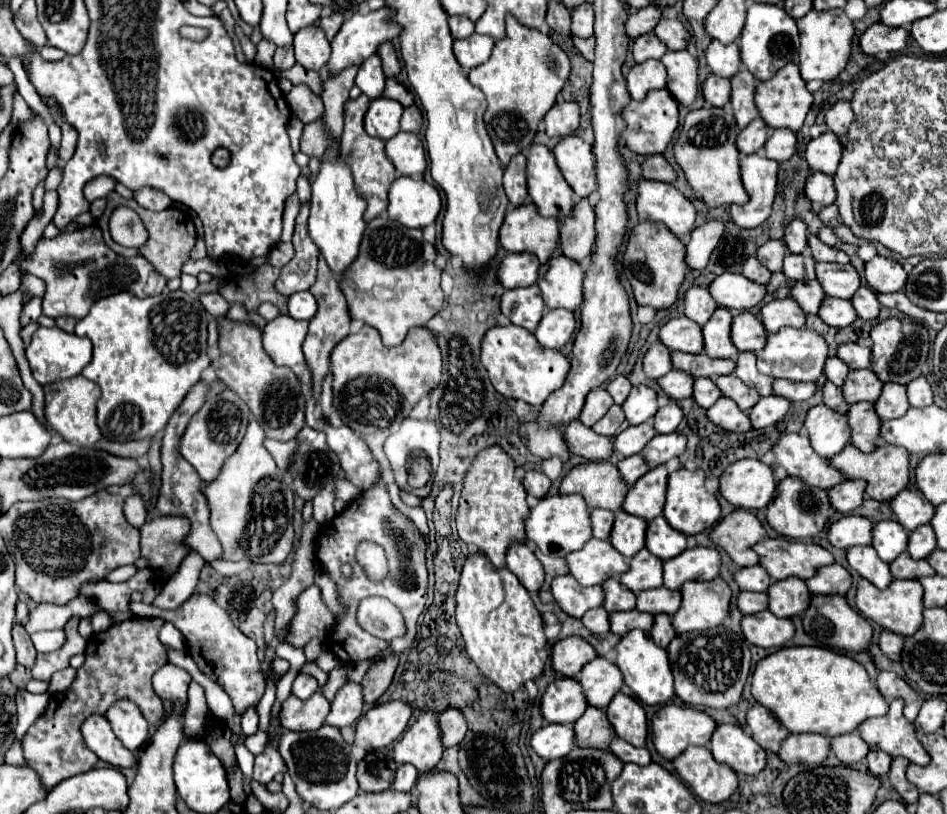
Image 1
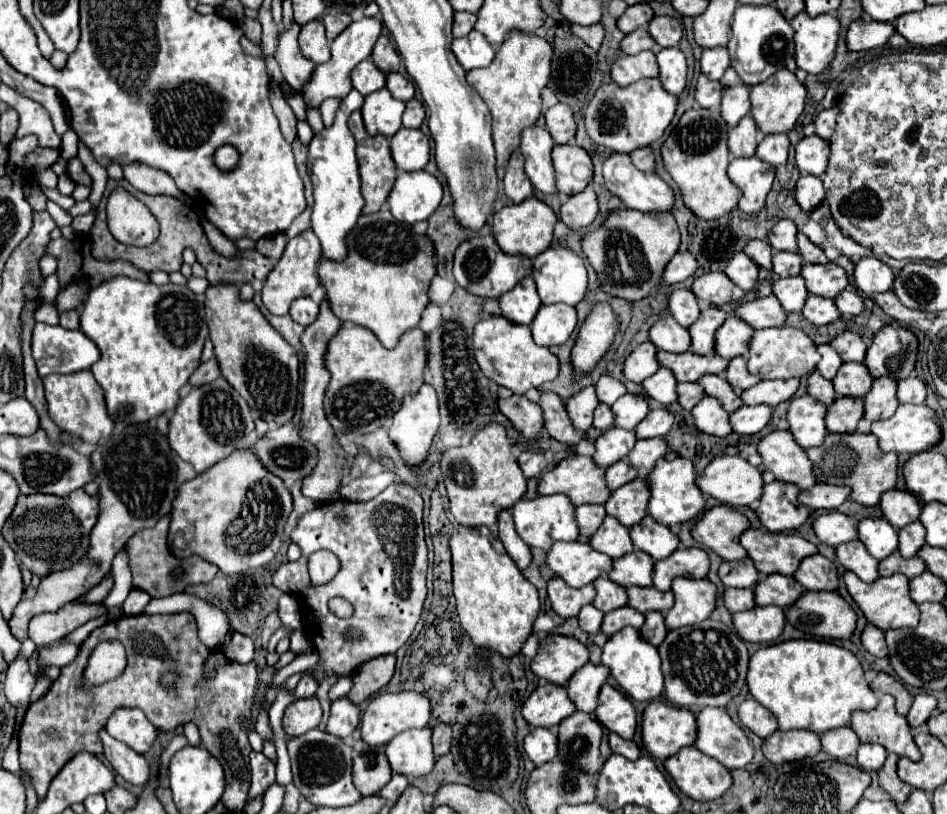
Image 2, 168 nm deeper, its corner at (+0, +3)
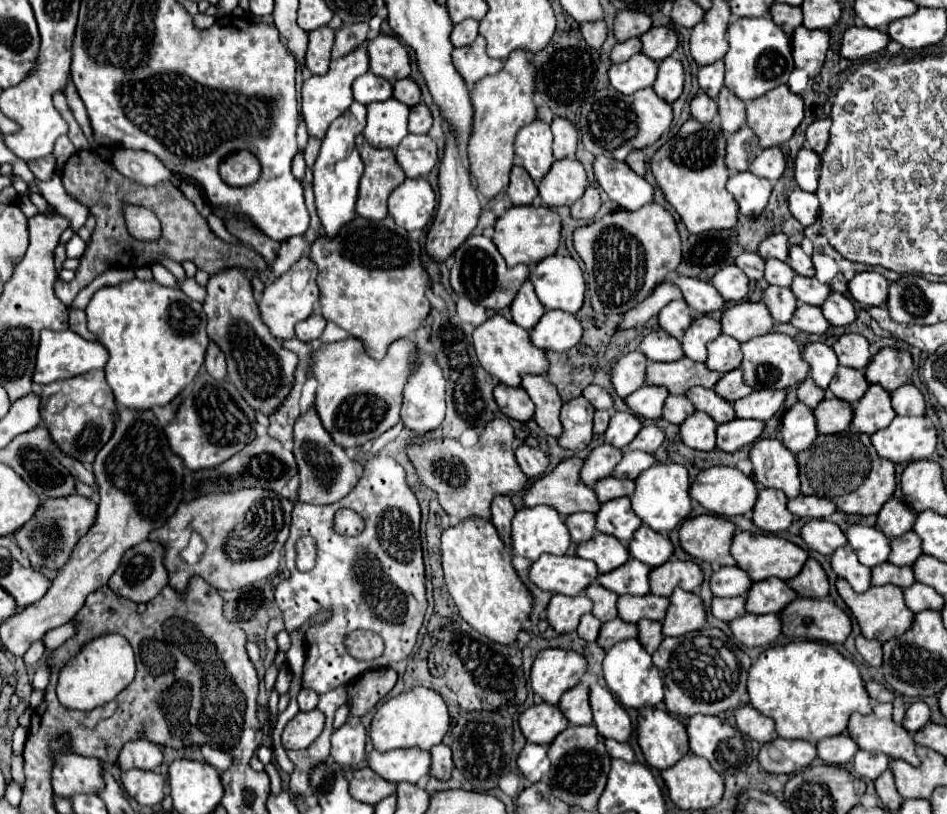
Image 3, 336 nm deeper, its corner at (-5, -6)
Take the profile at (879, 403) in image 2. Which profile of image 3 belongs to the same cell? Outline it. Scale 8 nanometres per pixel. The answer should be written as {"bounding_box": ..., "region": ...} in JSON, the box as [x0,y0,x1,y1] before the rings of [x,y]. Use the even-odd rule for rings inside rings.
{"bounding_box":[852,384,896,434],"region":[[[872,384],[868,392],[862,396],[862,400],[854,406],[854,420],[852,426],[858,432],[874,434],[886,424],[890,424],[896,418],[896,412],[890,402],[890,392],[886,392],[880,384]]]}

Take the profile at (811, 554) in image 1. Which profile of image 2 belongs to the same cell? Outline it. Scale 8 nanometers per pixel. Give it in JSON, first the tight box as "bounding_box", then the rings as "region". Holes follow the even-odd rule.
{"bounding_box":[735,527,817,575],"region":[[[753,527],[743,531],[735,541],[747,551],[757,571],[763,575],[793,575],[807,555],[817,553],[817,547],[799,535],[771,533]]]}

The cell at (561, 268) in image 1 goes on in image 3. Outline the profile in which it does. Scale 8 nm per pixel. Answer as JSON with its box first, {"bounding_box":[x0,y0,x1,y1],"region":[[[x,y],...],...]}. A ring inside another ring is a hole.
{"bounding_box":[530,254,586,314],"region":[[[552,254],[538,262],[530,274],[538,300],[546,308],[576,314],[584,304],[586,282],[578,262],[572,256]]]}

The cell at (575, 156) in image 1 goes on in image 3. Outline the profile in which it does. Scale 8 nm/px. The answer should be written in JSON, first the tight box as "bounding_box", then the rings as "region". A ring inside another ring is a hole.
{"bounding_box":[538,158,588,206],"region":[[[576,158],[556,160],[538,184],[540,198],[548,206],[572,206],[588,188],[588,176]]]}

